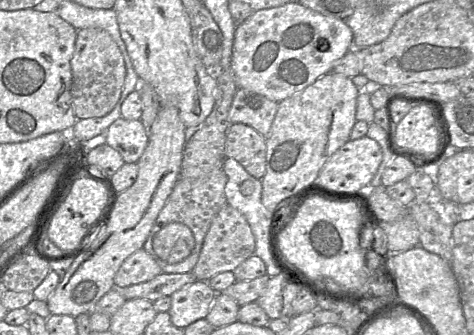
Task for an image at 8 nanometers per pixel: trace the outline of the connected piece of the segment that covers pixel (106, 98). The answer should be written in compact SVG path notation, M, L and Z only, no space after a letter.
M100 28L78 30L70 63L71 96L76 118L97 118L110 113L120 98L126 76L122 54L110 34Z

